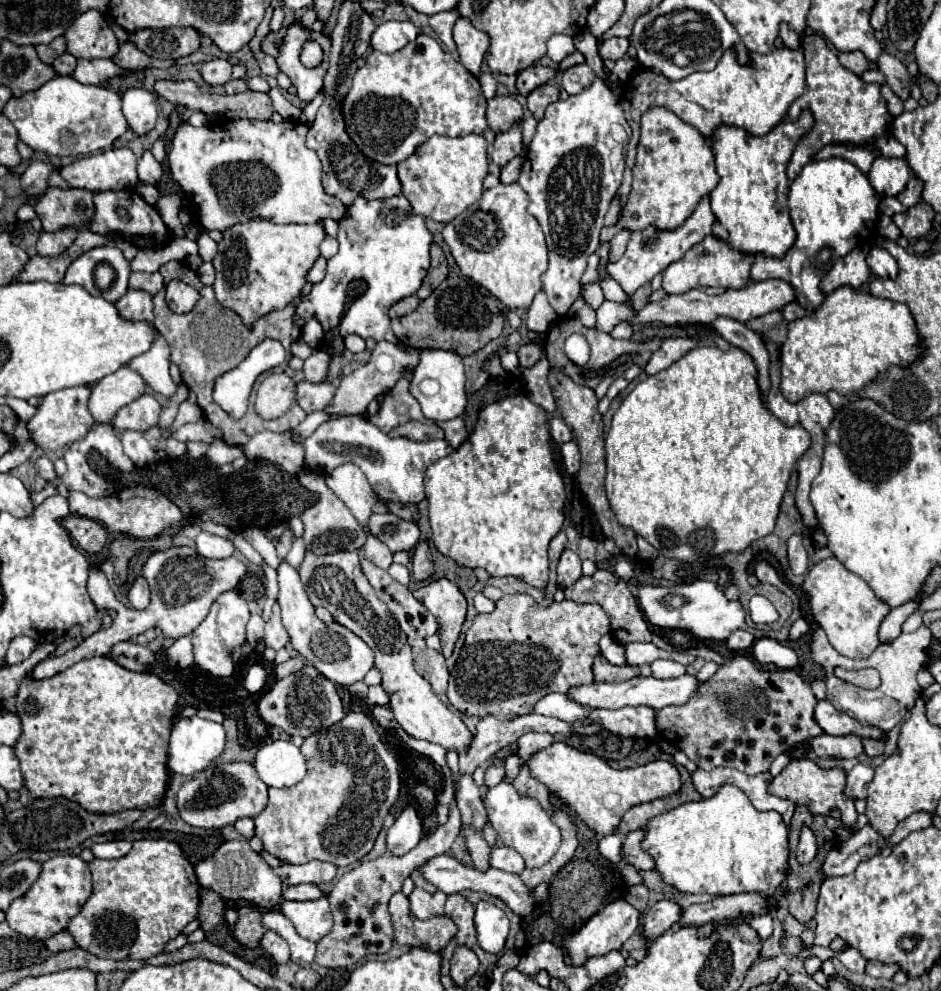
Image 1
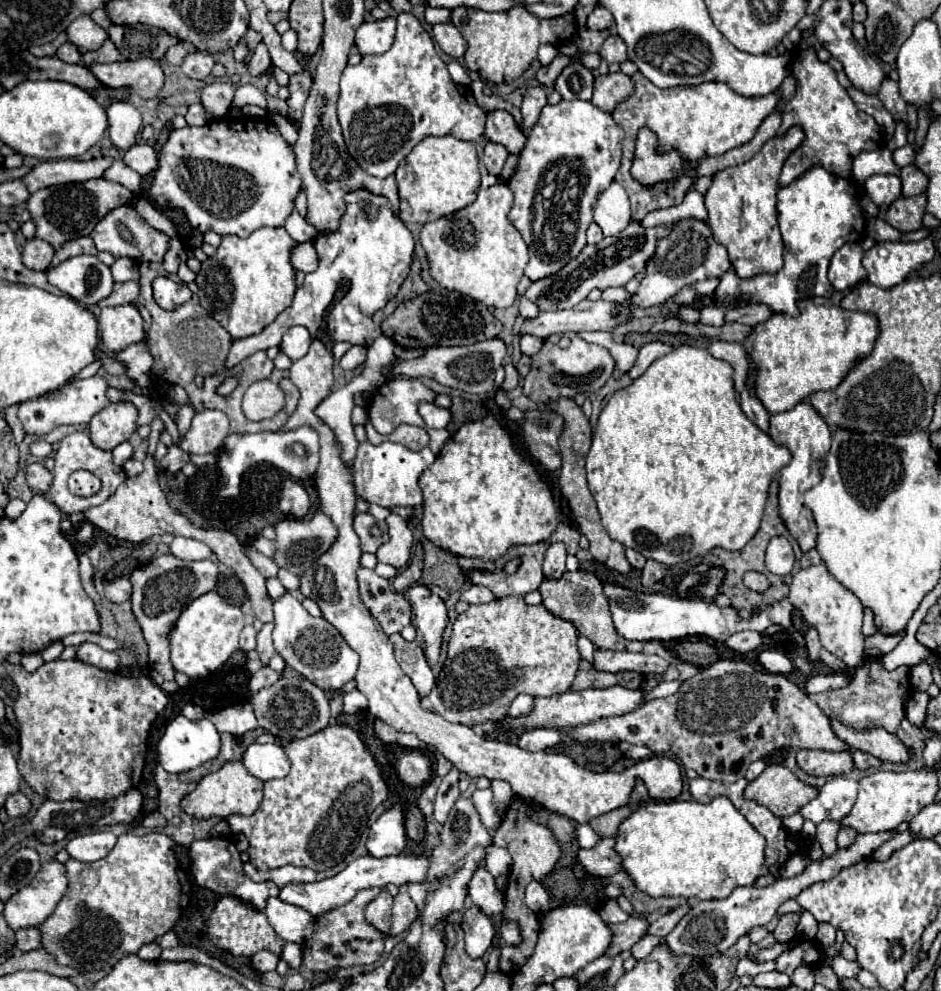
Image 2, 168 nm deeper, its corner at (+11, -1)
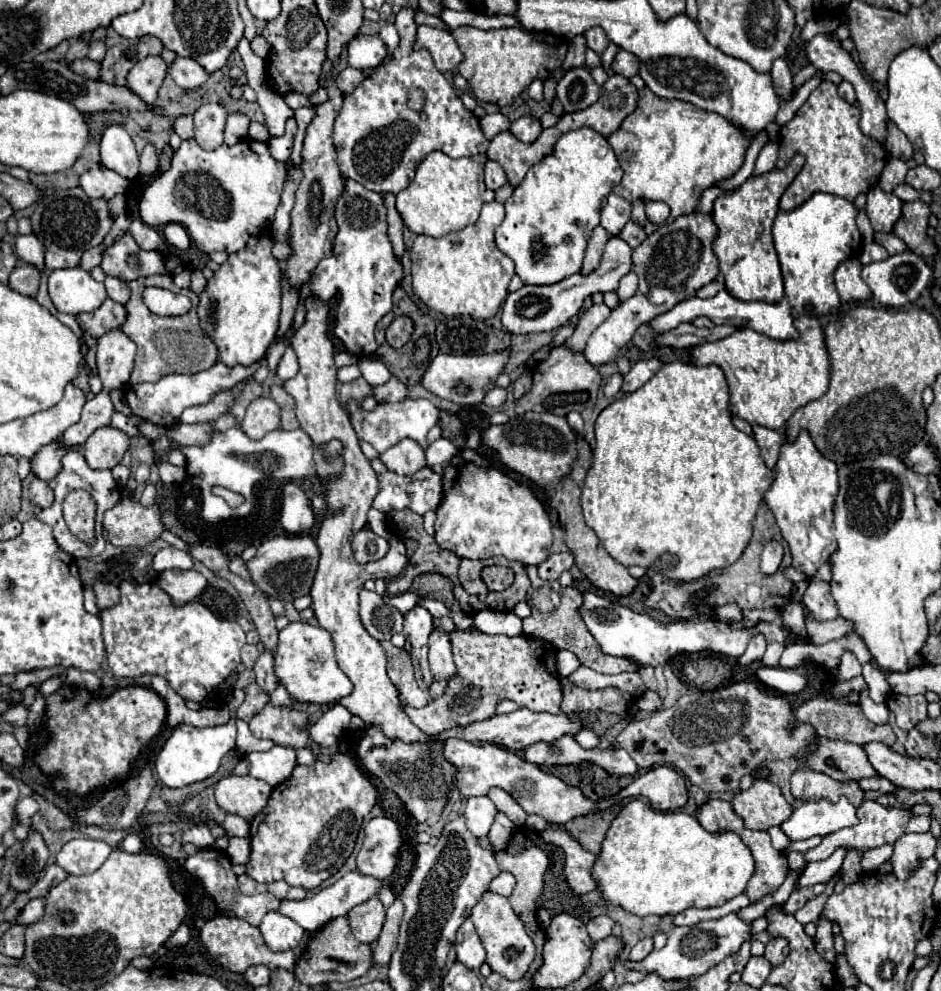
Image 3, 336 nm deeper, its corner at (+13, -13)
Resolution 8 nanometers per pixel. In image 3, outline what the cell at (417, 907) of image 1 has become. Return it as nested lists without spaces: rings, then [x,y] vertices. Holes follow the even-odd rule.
[[[396,899],[386,911],[386,923],[382,927],[378,941],[374,943],[374,949],[372,949],[372,963],[374,965],[388,965],[390,963],[390,957],[398,945],[398,929],[400,929],[402,913],[404,913],[404,905],[400,899]]]

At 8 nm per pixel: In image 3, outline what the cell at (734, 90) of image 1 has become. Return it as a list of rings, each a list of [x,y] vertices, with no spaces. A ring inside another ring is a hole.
[[[648,87],[640,89],[638,95],[636,111],[622,121],[620,129],[608,137],[608,143],[624,169],[624,177],[614,187],[614,193],[632,203],[632,221],[650,235],[660,225],[646,219],[644,201],[664,201],[670,207],[666,223],[696,211],[704,189],[730,179],[742,167],[750,139],[724,117],[686,101],[658,97]]]

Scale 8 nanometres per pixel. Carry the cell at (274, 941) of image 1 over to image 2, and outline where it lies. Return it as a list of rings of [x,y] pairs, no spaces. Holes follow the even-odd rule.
[[[262,949],[262,951],[258,951],[258,953],[252,955],[252,963],[254,963],[254,967],[256,967],[260,973],[274,971],[276,965],[278,965],[278,961],[280,961],[278,955],[274,955],[274,953],[266,951],[266,949]]]

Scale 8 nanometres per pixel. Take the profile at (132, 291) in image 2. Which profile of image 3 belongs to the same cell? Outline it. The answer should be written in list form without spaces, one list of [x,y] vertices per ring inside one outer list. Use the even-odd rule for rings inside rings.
[[[110,297],[92,313],[80,313],[76,317],[78,325],[82,327],[82,331],[86,331],[88,335],[92,335],[94,339],[102,337],[104,333],[118,329],[126,319],[126,309],[122,303],[112,301]]]

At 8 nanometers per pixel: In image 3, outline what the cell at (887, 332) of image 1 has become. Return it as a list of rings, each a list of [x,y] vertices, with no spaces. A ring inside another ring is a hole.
[[[800,315],[796,319],[796,329],[798,339],[776,341],[744,327],[714,343],[692,347],[690,355],[698,367],[722,367],[730,385],[732,415],[748,421],[750,425],[782,429],[798,407],[820,399],[828,391],[830,383],[830,361],[824,345],[824,331],[818,319]]]

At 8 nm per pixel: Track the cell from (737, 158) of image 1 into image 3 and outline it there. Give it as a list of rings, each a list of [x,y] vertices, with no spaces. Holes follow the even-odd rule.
[[[796,155],[786,169],[772,169],[770,173],[764,173],[760,177],[750,177],[732,195],[716,199],[712,217],[720,233],[714,241],[714,253],[720,261],[720,271],[732,297],[740,301],[764,303],[778,303],[784,297],[784,281],[772,243],[772,223],[778,215],[778,203],[784,195],[784,189],[794,181],[796,173],[800,173],[802,167],[804,157]]]

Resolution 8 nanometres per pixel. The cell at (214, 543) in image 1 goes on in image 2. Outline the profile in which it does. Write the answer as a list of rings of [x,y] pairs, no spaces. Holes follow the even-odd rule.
[[[174,537],[174,541],[170,543],[170,551],[172,551],[172,555],[186,559],[186,561],[212,557],[212,549],[206,543],[190,539],[190,537]]]

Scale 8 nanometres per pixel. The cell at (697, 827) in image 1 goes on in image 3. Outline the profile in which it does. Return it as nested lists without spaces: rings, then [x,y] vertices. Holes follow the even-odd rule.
[[[630,801],[612,821],[602,849],[592,865],[592,877],[598,881],[602,899],[624,911],[644,915],[678,915],[688,907],[718,907],[744,893],[754,873],[754,857],[736,833],[708,833],[692,815],[682,811],[654,811],[646,803]]]

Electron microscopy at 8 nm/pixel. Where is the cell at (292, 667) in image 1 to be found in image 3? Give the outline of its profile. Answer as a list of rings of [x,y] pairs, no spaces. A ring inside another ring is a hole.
[[[256,683],[248,685],[244,691],[246,691],[246,699],[244,699],[244,703],[238,707],[236,717],[238,717],[238,719],[244,719],[244,721],[250,721],[250,719],[270,701],[270,695],[264,693],[264,691],[260,691]]]

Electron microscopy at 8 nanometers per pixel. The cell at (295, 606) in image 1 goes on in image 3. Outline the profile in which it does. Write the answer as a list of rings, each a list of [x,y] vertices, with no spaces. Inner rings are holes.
[[[306,621],[290,623],[286,629],[280,631],[280,643],[274,653],[274,669],[276,669],[276,679],[286,687],[290,697],[298,703],[330,705],[338,703],[352,691],[350,679],[336,663],[330,633]]]

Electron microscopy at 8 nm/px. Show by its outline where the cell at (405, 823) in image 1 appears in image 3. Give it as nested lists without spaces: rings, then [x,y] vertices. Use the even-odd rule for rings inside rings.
[[[374,817],[364,829],[364,845],[356,857],[358,873],[384,881],[396,867],[402,834],[399,824],[389,817]]]

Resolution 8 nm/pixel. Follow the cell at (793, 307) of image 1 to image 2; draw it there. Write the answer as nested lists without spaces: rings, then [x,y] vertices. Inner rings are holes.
[[[754,303],[734,307],[734,309],[726,311],[726,321],[738,321],[738,323],[750,325],[750,327],[754,327],[758,323],[764,323],[770,317],[772,317],[772,309],[768,305],[754,305]]]

